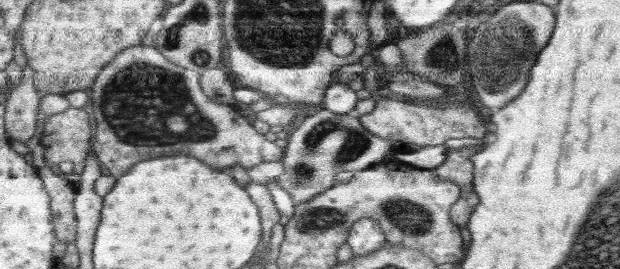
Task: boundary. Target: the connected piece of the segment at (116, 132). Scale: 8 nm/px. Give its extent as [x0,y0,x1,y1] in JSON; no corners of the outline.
[88,44,284,179]

